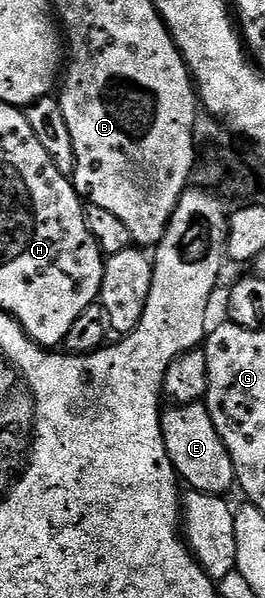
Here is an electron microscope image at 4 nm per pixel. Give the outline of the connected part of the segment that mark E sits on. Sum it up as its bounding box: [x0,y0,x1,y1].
[161,403,234,497]

